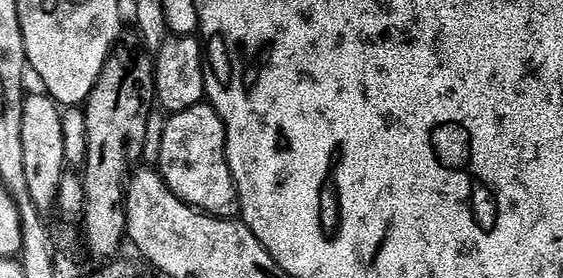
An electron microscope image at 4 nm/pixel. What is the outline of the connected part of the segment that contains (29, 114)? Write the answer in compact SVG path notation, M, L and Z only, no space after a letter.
M41 91L29 93L22 103L23 171L27 175L27 191L31 191L31 199L42 211L56 202L61 177L67 172L61 112L57 102Z

